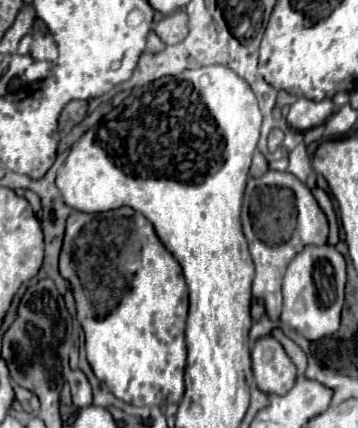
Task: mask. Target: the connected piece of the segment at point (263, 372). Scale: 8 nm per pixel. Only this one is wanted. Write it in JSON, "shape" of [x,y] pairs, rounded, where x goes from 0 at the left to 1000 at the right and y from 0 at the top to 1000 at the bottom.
{"shape":[[[732,787],[704,811],[704,867],[737,918],[799,923],[827,890],[827,857],[765,787]]]}

